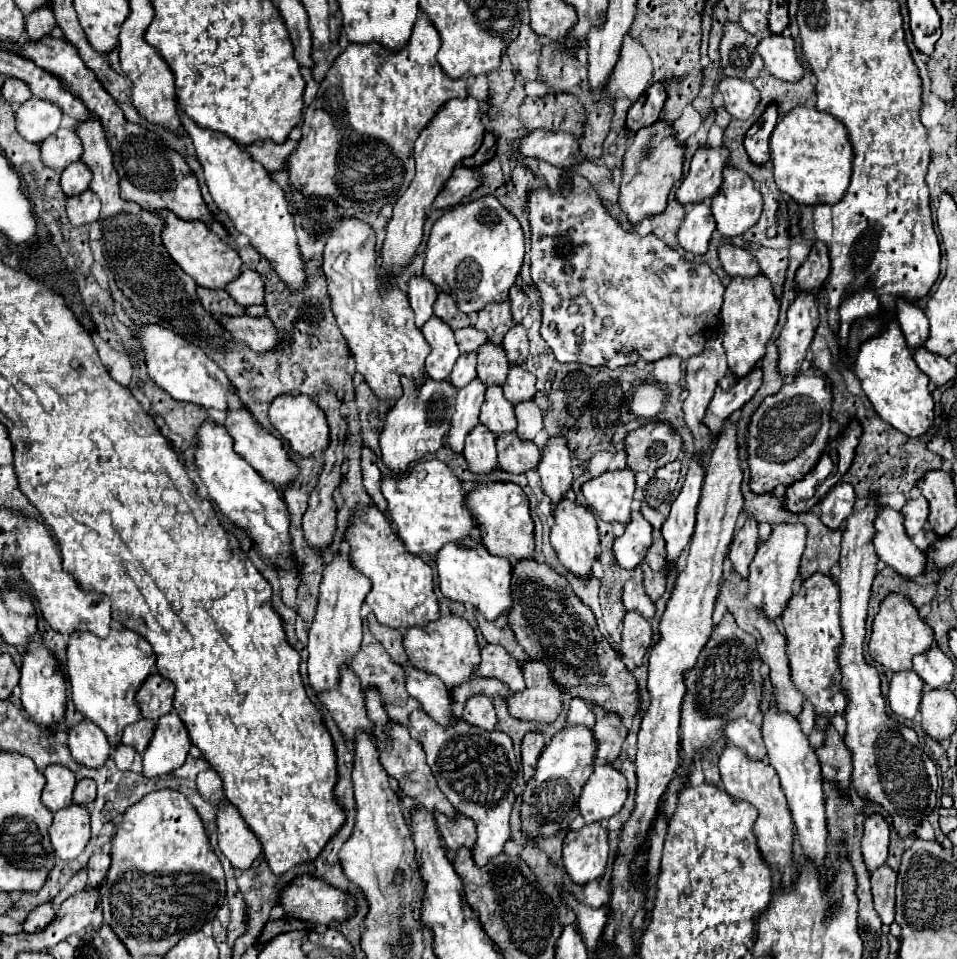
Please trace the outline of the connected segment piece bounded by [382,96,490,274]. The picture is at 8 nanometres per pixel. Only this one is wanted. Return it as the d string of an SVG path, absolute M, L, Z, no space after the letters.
M466 96L462 100L446 102L438 114L430 120L430 124L420 132L414 144L414 160L416 160L416 176L404 196L398 198L394 204L394 214L386 228L386 240L382 248L382 270L390 274L400 274L402 266L408 266L420 240L422 240L422 226L424 226L424 210L434 202L436 194L442 190L442 184L450 178L454 166L462 160L472 156L486 134L484 118L488 116L490 96L484 102L478 102L474 96Z

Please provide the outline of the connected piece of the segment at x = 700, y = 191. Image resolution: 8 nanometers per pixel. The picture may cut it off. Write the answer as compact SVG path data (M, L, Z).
M700 146L692 158L690 172L676 190L676 198L682 204L704 202L712 198L722 184L722 170L730 160L730 150L724 146L710 148Z

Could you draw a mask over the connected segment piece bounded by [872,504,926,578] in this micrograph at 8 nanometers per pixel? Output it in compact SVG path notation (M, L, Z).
M878 504L878 516L874 520L874 550L882 562L892 566L898 574L914 578L924 572L926 556L908 538L902 526L902 512Z

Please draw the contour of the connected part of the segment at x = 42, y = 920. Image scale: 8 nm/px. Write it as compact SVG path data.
M46 902L46 904L42 904L42 906L36 906L30 914L28 914L28 918L24 920L24 924L22 924L22 928L26 930L26 932L38 932L38 930L42 930L52 918L54 918L54 908L52 908L52 904L50 902Z

